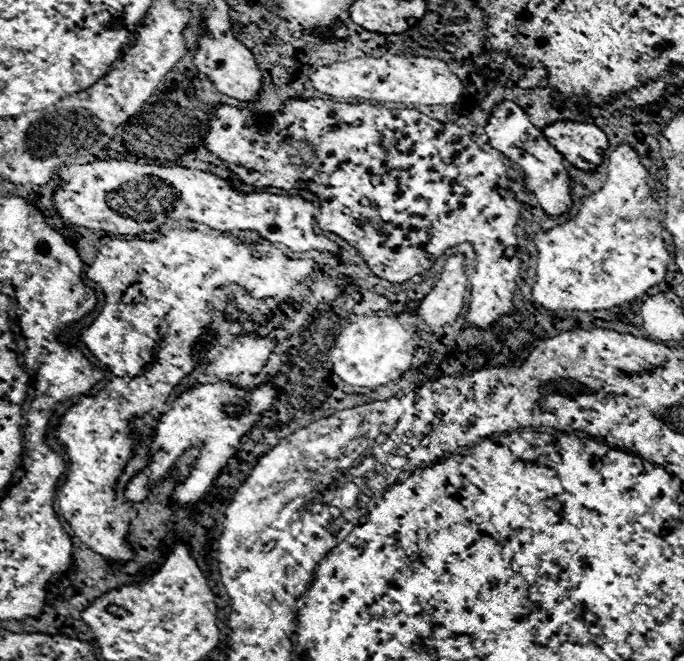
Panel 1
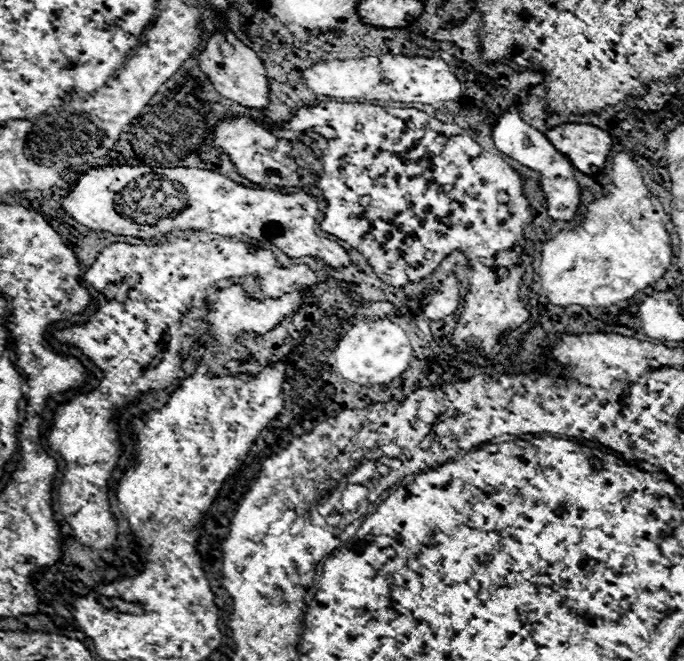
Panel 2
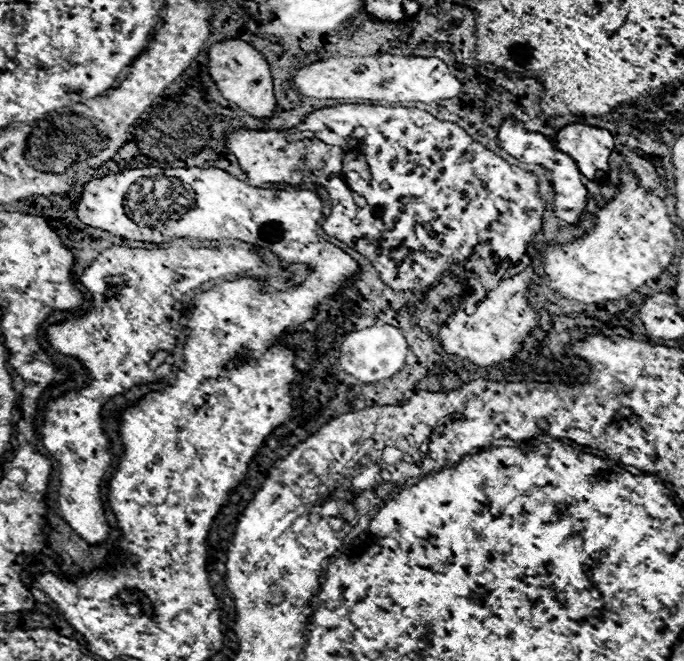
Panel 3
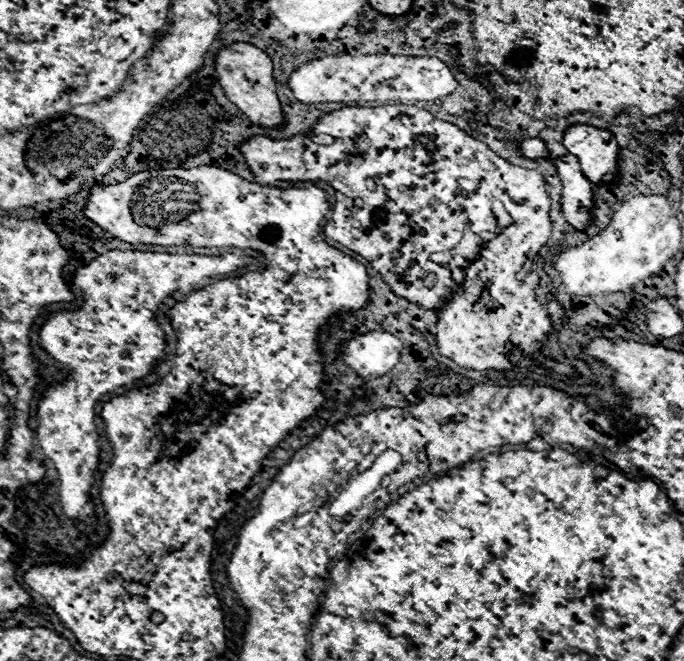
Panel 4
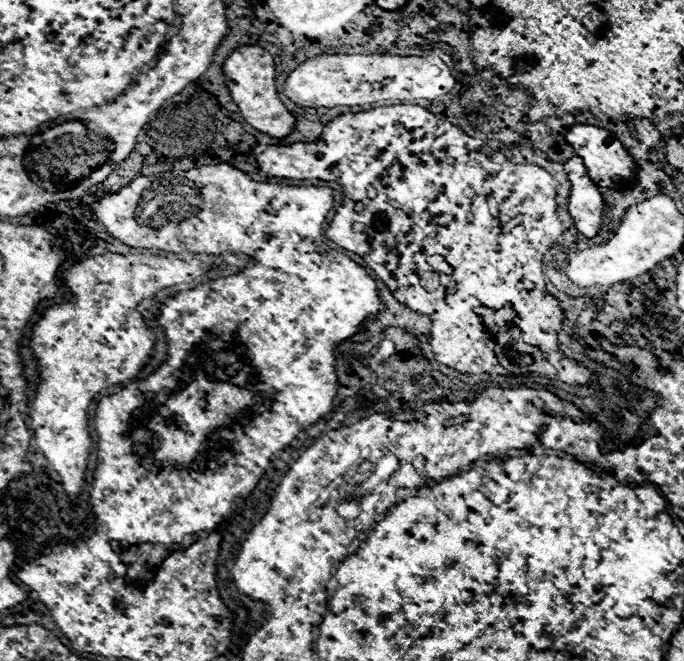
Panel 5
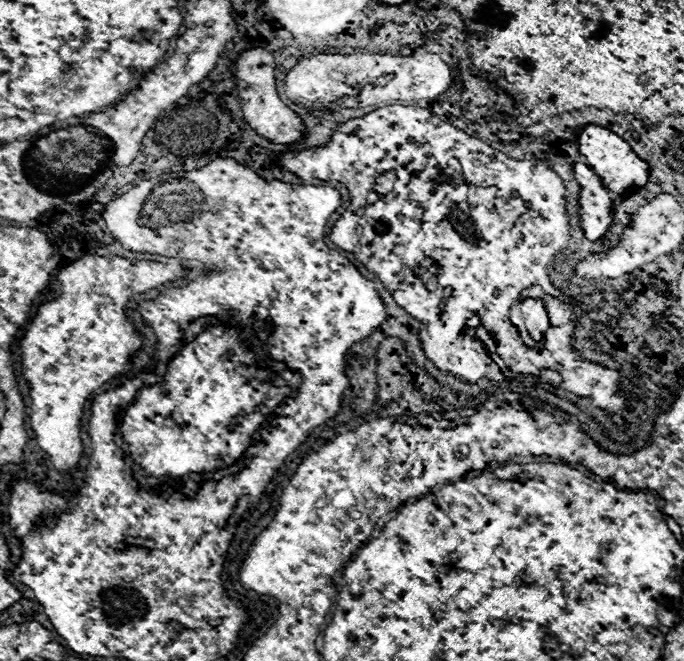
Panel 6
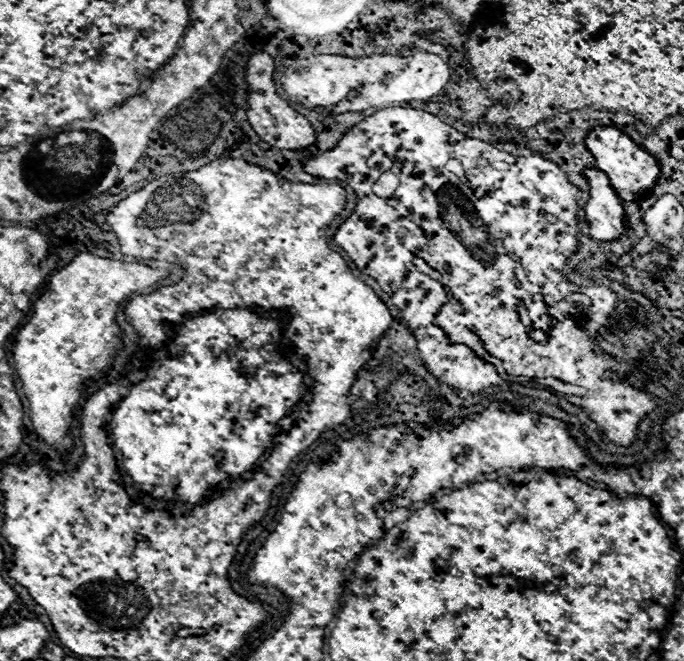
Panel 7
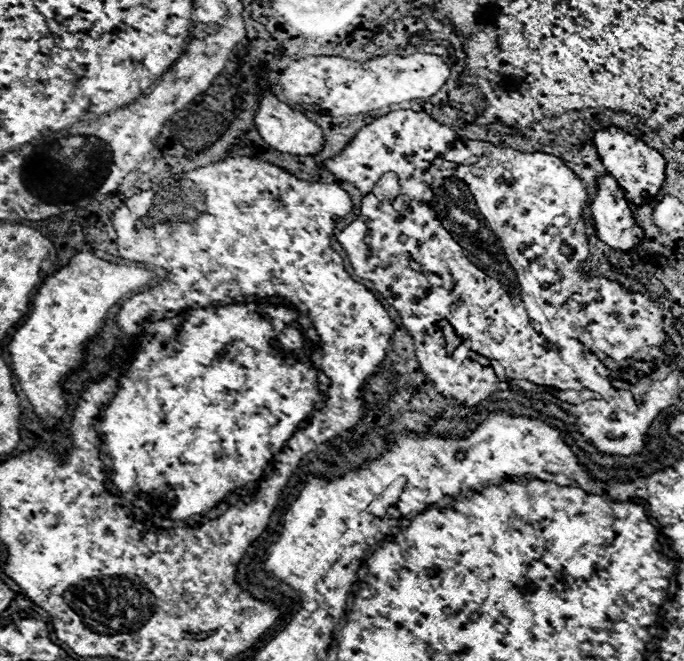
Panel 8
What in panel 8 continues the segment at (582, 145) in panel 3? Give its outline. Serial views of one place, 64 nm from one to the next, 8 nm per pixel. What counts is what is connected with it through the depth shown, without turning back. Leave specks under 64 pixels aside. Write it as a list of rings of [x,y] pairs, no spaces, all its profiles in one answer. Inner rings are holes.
[[[604,128],[604,130],[596,132],[592,136],[592,144],[604,164],[604,170],[620,184],[628,202],[642,206],[658,194],[658,190],[664,182],[666,162],[656,150],[648,148],[642,140],[638,140],[636,136],[632,136],[620,128]]]

